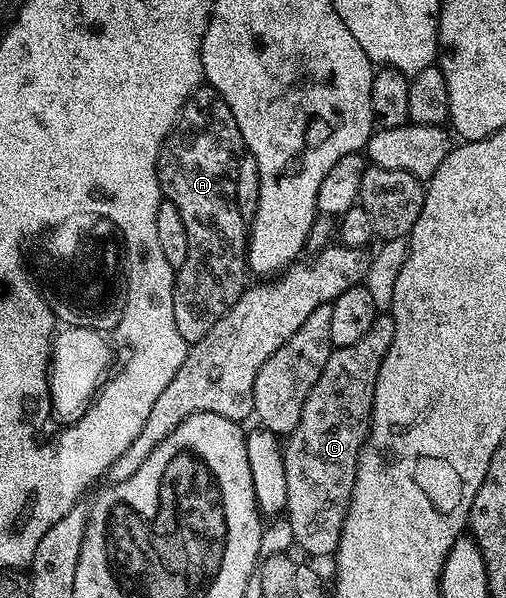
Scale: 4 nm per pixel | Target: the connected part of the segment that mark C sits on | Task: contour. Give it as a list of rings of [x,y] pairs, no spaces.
[[[378,313],[375,324],[355,344],[338,346],[327,360],[323,372],[319,372],[319,380],[315,380],[315,388],[307,392],[307,404],[303,404],[303,416],[299,424],[284,439],[285,467],[287,468],[287,504],[284,513],[291,524],[293,541],[302,546],[309,554],[332,555],[339,544],[339,536],[343,532],[343,524],[347,516],[347,508],[351,504],[351,492],[357,479],[357,465],[361,449],[369,435],[369,421],[373,415],[375,400],[375,380],[379,380],[379,364],[383,364],[383,356],[387,356],[387,348],[391,348],[391,340],[395,340],[395,320],[392,313]]]

